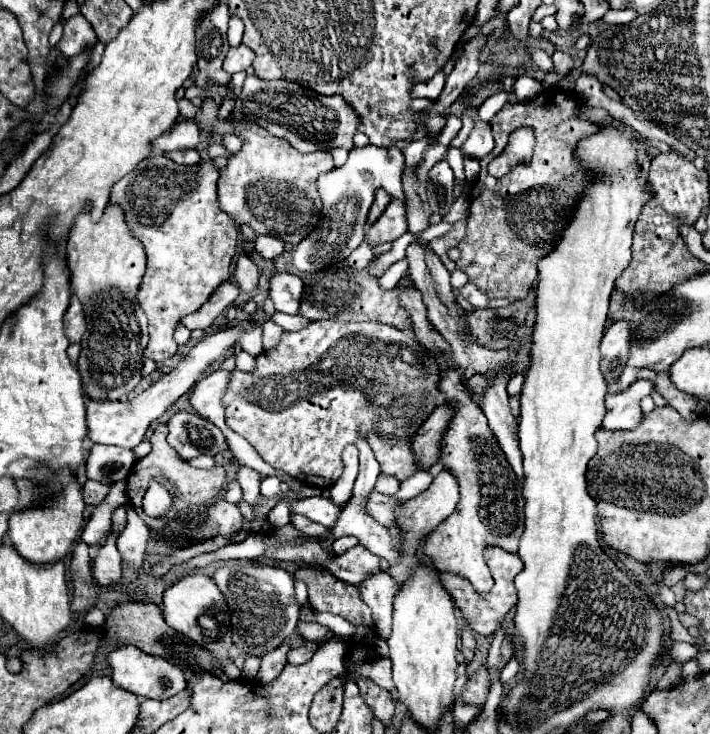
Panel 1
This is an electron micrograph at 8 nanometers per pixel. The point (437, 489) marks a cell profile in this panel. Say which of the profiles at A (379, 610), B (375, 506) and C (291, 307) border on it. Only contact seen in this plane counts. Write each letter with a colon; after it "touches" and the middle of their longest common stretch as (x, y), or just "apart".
A: touches (393, 579)
B: touches (395, 515)
C: apart

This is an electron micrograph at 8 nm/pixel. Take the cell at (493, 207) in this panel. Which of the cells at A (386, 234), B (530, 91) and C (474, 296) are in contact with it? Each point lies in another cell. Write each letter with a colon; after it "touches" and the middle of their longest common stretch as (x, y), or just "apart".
A: apart
B: touches (533, 98)
C: touches (480, 288)

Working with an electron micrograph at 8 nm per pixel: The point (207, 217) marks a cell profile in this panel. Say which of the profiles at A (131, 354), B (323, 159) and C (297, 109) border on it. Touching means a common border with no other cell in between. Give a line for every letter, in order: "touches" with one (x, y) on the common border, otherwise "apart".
A: touches (143, 274)
B: touches (219, 204)
C: apart

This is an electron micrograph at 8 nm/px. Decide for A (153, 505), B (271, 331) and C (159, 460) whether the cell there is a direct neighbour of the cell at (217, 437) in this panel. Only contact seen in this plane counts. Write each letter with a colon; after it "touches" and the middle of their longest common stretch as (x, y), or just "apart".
A: apart
B: apart
C: touches (170, 445)

